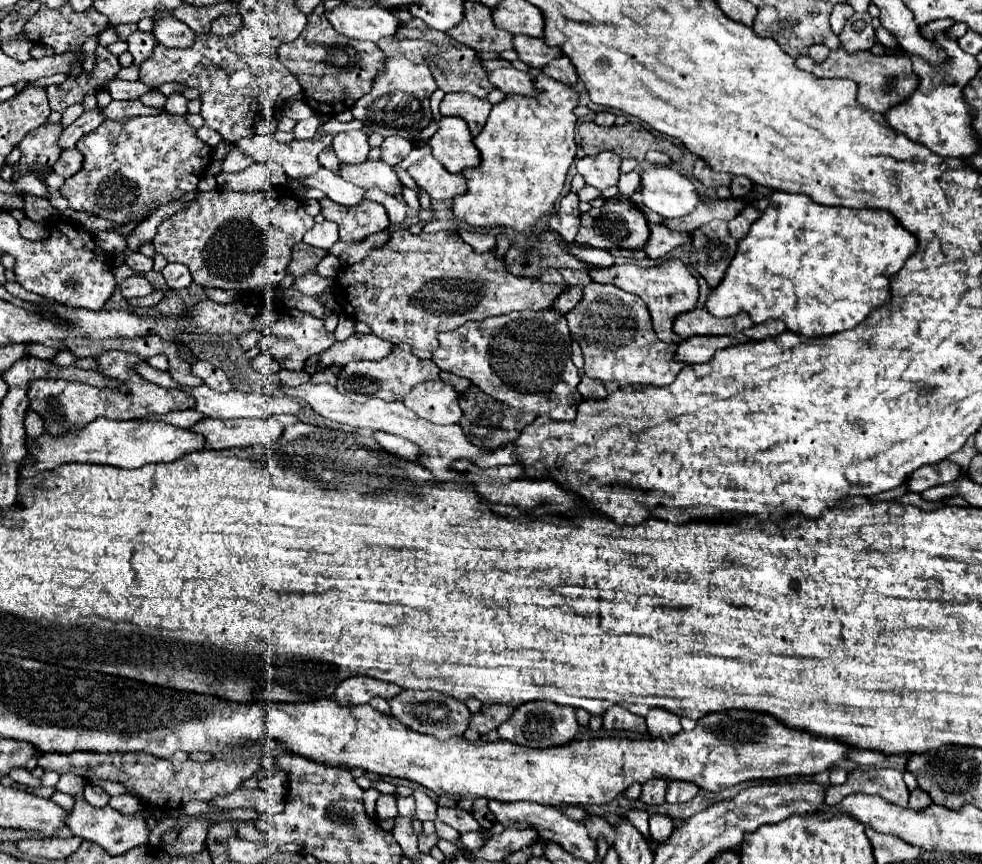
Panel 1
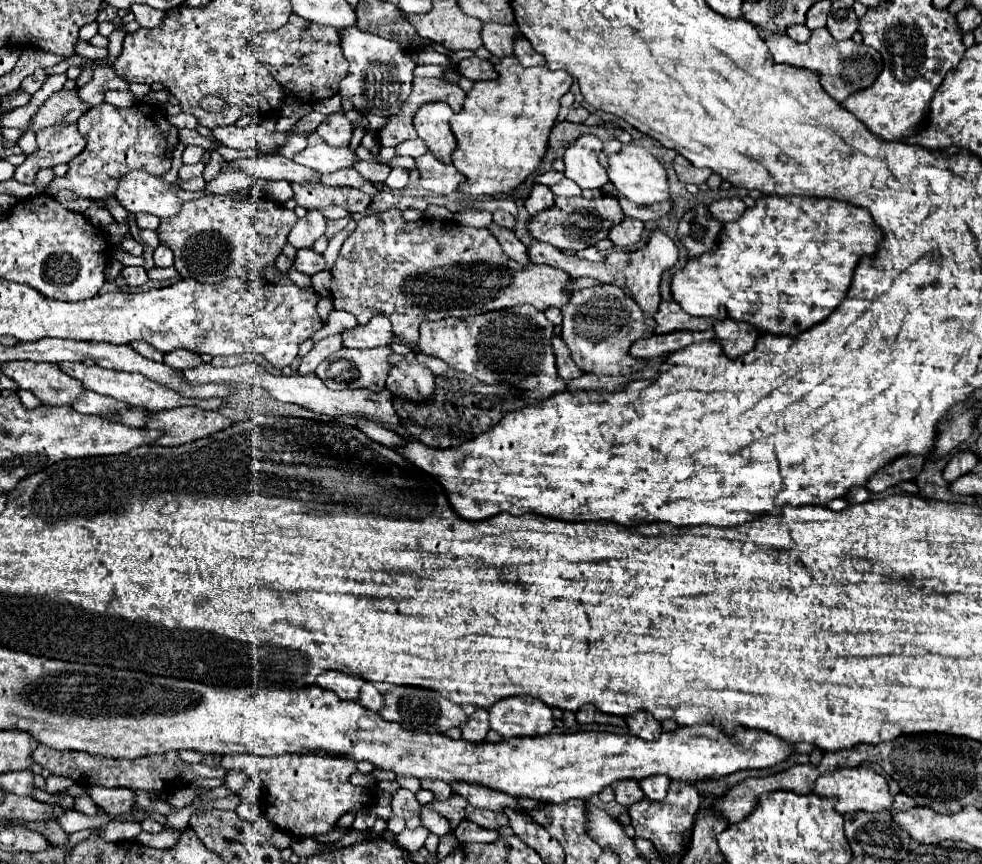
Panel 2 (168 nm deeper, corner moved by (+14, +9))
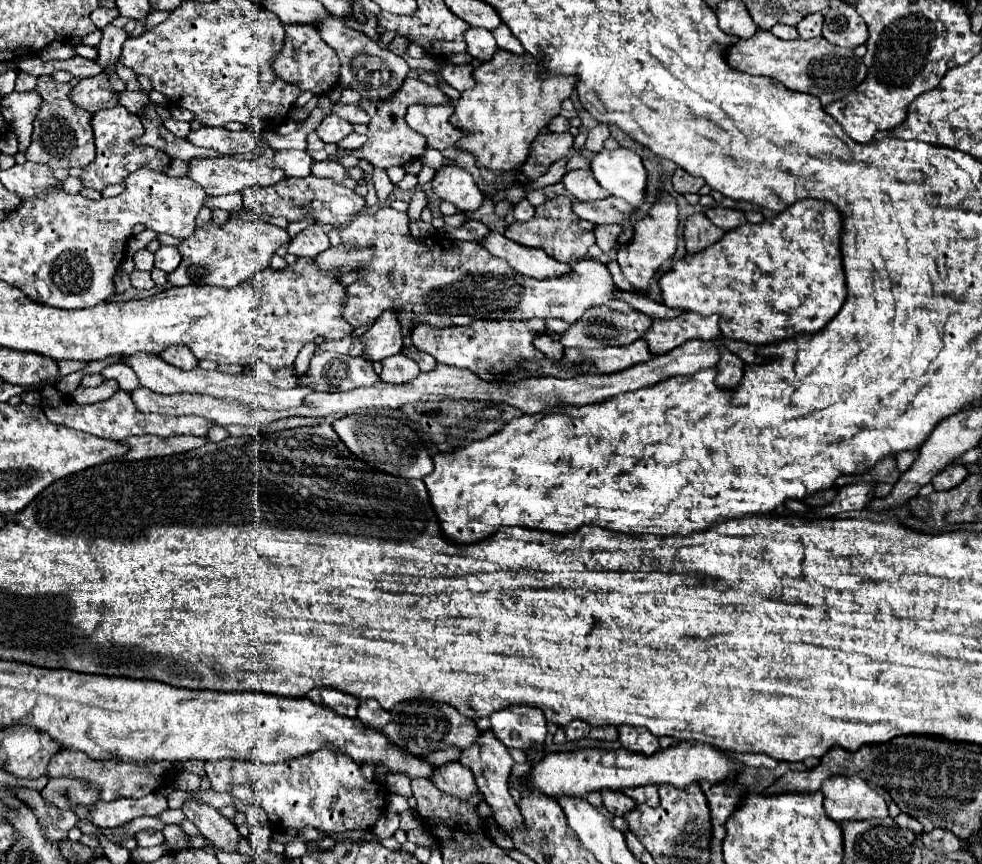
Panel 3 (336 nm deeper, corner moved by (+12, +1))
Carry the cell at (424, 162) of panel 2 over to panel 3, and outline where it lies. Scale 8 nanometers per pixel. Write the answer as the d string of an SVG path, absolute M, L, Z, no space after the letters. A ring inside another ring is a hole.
M442 168L432 178L432 190L440 200L454 204L460 212L474 212L482 206L482 192L472 174L464 168Z

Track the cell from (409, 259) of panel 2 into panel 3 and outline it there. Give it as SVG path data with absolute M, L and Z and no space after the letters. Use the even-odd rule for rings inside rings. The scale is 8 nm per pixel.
M382 206L376 214L368 218L354 218L350 228L340 230L342 242L346 244L364 244L374 250L374 260L370 268L362 268L360 280L348 286L344 320L348 320L354 328L372 326L374 320L388 308L398 308L402 318L402 332L410 334L410 320L414 316L422 316L426 324L446 328L446 326L466 326L474 320L494 320L494 318L510 318L510 320L530 320L530 318L558 318L568 324L574 324L584 316L588 308L604 306L614 298L618 290L612 282L608 268L594 260L584 258L574 264L574 274L566 274L560 278L536 280L522 274L516 274L502 258L488 254L478 242L452 242L450 238L414 238L408 232L408 216L406 212L398 212L394 208Z

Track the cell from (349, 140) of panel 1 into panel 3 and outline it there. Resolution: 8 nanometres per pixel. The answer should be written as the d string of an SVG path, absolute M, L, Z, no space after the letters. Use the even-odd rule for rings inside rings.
M336 114L326 116L322 120L322 124L316 128L316 134L320 136L322 142L334 142L334 144L340 142L342 138L346 138L352 132L354 132L354 126L348 120L336 116Z

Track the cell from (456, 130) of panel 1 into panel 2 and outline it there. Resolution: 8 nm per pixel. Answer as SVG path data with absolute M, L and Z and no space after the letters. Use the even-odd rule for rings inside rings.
M434 102L422 106L422 110L414 116L414 126L418 136L426 142L428 150L442 162L452 162L452 152L456 150L456 138L450 130L450 118L452 118L450 106L444 102Z

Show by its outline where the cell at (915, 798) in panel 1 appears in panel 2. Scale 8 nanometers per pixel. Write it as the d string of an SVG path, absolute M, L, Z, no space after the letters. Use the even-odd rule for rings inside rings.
M898 792L896 796L894 796L894 810L910 810L910 808L914 808L916 806L916 802L908 796L908 794L904 794L904 792Z

